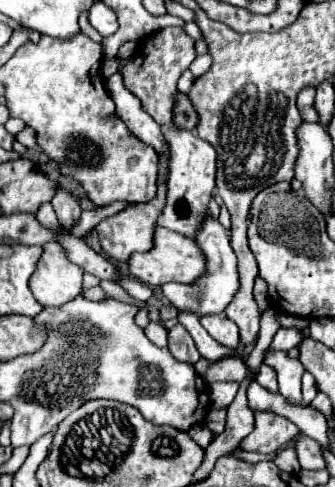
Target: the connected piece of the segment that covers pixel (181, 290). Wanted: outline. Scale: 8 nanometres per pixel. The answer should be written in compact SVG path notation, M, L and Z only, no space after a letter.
M206 219L206 223L202 225L202 229L196 235L196 241L206 257L206 273L202 277L198 277L194 283L190 285L182 285L182 283L166 283L162 287L164 297L168 297L172 301L174 307L182 309L186 307L188 311L194 311L198 315L216 315L222 313L230 301L234 299L234 295L240 289L240 281L238 281L238 259L230 247L230 239L228 239L228 231L214 219Z

